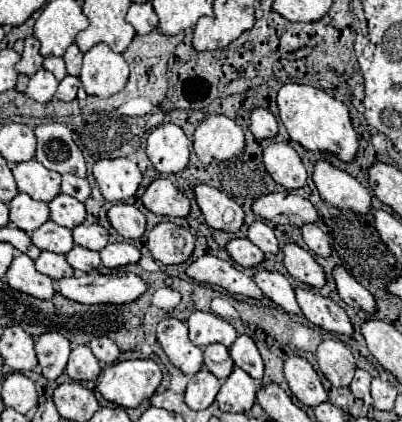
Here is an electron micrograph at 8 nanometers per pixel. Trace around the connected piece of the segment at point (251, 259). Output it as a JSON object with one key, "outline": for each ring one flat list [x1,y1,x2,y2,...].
{"outline":[[233,238,227,244,227,252,243,268,253,268,265,260,265,254,247,238]]}

